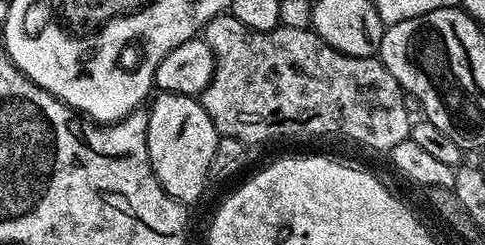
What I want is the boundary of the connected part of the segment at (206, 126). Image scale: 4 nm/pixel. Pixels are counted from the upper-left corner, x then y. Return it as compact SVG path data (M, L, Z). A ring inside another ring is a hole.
M159 93L157 97L148 106L150 163L156 180L160 180L168 197L183 204L191 204L206 190L209 165L212 164L220 135L197 97L163 93Z

